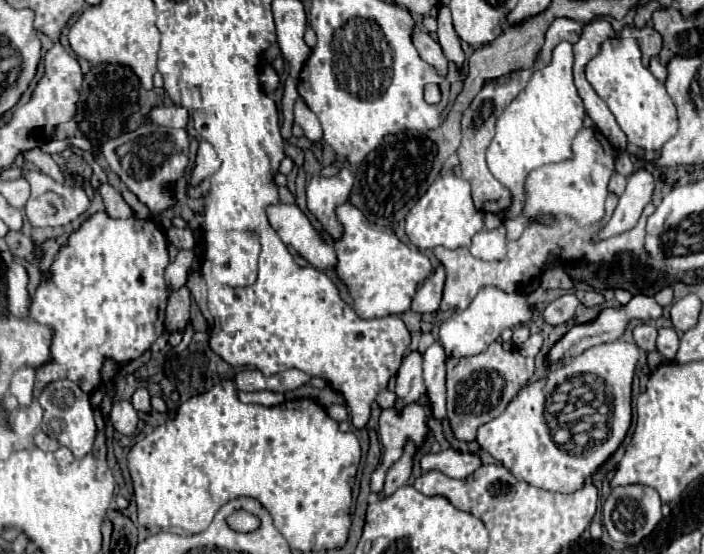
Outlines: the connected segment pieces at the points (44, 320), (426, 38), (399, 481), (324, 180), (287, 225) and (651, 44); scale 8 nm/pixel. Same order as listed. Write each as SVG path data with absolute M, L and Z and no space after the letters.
M97 211L69 235L31 301L31 319L51 327L53 337L51 359L35 371L33 403L17 409L13 423L19 437L29 439L37 433L43 417L37 399L47 383L69 379L91 393L103 383L101 369L107 361L125 365L153 345L159 335L157 321L169 297L163 279L167 265L167 237L161 229L157 233L151 219L113 219Z
M417 29L417 31L413 33L413 43L415 43L419 55L421 55L429 65L433 65L435 71L437 71L441 77L447 77L447 65L449 65L449 61L447 61L447 57L443 55L441 45L439 45L427 31L423 31L423 29Z
M409 443L409 445L405 447L403 457L389 469L387 479L385 479L385 485L383 485L383 491L377 493L379 499L393 495L395 489L399 489L401 485L407 483L407 479L409 479L409 475L411 475L411 467L413 467L413 457L415 457L415 447Z
M345 167L335 177L315 175L307 185L307 207L319 219L319 223L331 233L333 239L341 235L341 225L335 217L335 207L347 201L351 187L353 187L353 175Z
M273 205L267 209L267 217L283 243L303 255L315 269L335 267L337 257L333 247L321 239L307 215L297 205Z
M625 27L621 33L621 37L633 37L639 41L639 47L641 47L641 53L643 53L643 63L649 65L649 59L653 55L659 55L661 51L661 45L663 45L663 39L661 35L653 29L653 27Z

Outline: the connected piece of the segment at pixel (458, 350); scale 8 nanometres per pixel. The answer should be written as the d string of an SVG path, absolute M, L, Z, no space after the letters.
M483 287L465 311L457 313L449 321L443 321L441 331L439 331L439 343L445 347L447 355L453 355L453 357L477 355L485 351L501 335L503 329L525 325L533 317L533 311L527 299L529 295L523 291L503 293L503 289Z

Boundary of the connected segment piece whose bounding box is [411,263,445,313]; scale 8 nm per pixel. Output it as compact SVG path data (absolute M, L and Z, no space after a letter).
M439 263L435 273L417 291L411 309L417 311L417 313L433 313L433 311L437 311L439 303L441 303L441 295L443 295L443 285L445 285L445 269Z

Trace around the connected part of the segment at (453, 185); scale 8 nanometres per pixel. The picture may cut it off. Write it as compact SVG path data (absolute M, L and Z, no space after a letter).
M457 175L439 177L405 217L405 233L409 241L421 251L439 245L447 249L469 247L477 231L483 231L483 213L479 213L471 201L469 181Z

